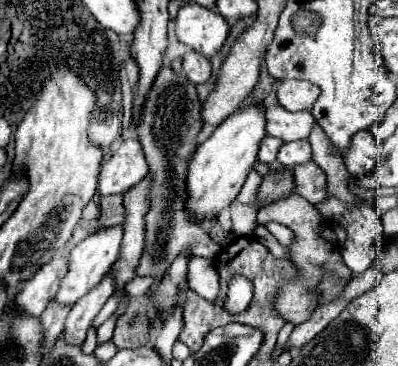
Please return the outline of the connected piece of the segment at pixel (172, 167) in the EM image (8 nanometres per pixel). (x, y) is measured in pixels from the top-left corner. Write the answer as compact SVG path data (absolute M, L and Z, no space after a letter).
M165 63L165 67L161 69L159 77L155 79L155 85L151 89L151 97L147 99L147 105L143 109L143 121L137 129L137 135L139 135L139 143L145 151L145 157L147 157L147 163L149 163L149 169L151 169L151 175L155 175L155 181L153 181L153 191L151 191L151 211L147 213L147 241L145 241L145 251L143 251L143 257L141 257L141 263L139 263L139 269L137 269L137 275L163 275L169 265L173 263L175 257L187 253L187 247L191 251L201 251L203 257L207 257L209 261L213 261L221 247L215 245L213 241L207 239L205 231L203 231L203 225L201 223L195 223L187 217L183 205L185 205L185 187L183 187L183 181L185 181L185 171L187 171L187 163L195 151L195 139L201 131L201 125L199 125L199 97L197 97L197 91L195 91L195 85L191 85L185 77L179 77L173 73L173 69Z

